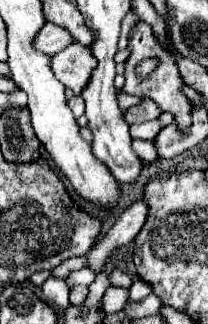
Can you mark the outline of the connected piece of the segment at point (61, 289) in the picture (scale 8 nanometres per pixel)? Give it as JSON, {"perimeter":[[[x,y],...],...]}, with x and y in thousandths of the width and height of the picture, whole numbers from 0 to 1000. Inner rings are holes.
{"perimeter":[[[245,852],[207,870],[197,895],[207,895],[207,920],[236,938],[255,938],[274,951],[322,951],[332,944],[332,883],[322,883],[313,864]]]}

